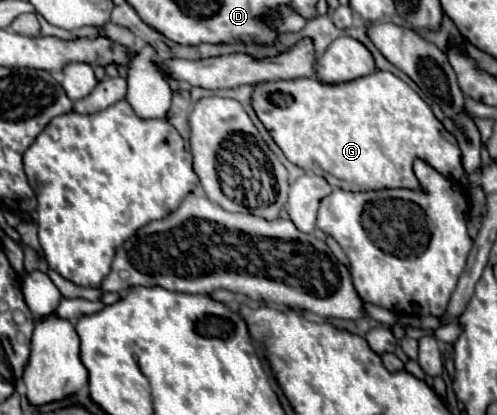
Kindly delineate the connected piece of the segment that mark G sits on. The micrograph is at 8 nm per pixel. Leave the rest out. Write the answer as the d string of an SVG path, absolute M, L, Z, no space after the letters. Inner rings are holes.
M376 70L368 76L342 84L326 84L316 78L264 82L252 90L252 108L292 164L304 168L306 172L324 176L332 186L344 190L420 188L412 172L414 158L424 158L434 170L448 178L460 180L464 176L464 168L460 164L460 148L454 136L444 130L444 126L432 114L430 106L392 72ZM272 92L290 94L290 104L286 108L278 108L268 100Z

